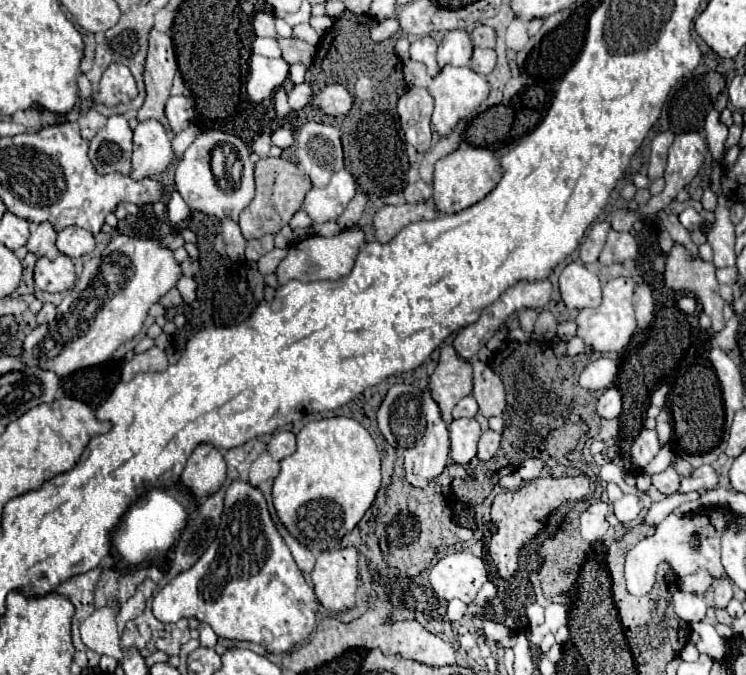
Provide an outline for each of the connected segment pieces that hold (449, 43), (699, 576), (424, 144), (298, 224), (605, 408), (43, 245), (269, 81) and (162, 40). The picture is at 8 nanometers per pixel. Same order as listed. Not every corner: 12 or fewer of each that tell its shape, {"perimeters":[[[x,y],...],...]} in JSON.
{"perimeters":[[[467,30],[447,32],[437,48],[445,64],[467,66],[471,48]],[[702,570],[681,578],[683,591],[702,594],[714,580]],[[409,88],[397,112],[407,144],[427,152],[433,98]],[[299,212],[291,218],[291,228],[311,228],[313,222],[307,212]],[[615,386],[607,388],[597,404],[603,418],[617,418],[621,394]],[[43,222],[31,230],[27,250],[53,260],[53,224]],[[253,54],[245,82],[249,102],[261,104],[285,82],[283,58]],[[157,30],[149,34],[145,64],[147,98],[139,122],[165,118],[171,80],[177,72],[173,42]]]}

